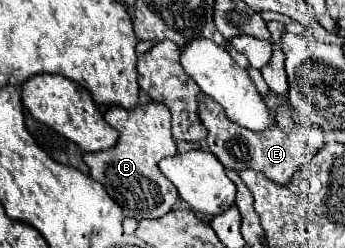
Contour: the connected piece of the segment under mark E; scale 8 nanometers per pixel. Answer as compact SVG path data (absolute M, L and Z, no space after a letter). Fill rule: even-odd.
M199 93L197 115L199 115L199 121L203 121L203 125L207 129L205 143L207 143L209 151L223 163L225 169L229 169L229 171L255 169L255 171L267 175L271 181L283 185L291 179L295 169L301 169L301 165L307 165L307 161L311 161L311 157L325 145L325 139L323 139L321 127L311 125L311 123L295 123L291 131L283 131L277 124L276 115L277 111L283 107L283 103L287 103L287 99L281 95L275 95L275 93L262 95L262 97L274 120L271 129L265 129L265 131L249 131L245 127L239 127L239 125L227 121L221 105L217 101L209 99L205 93Z

